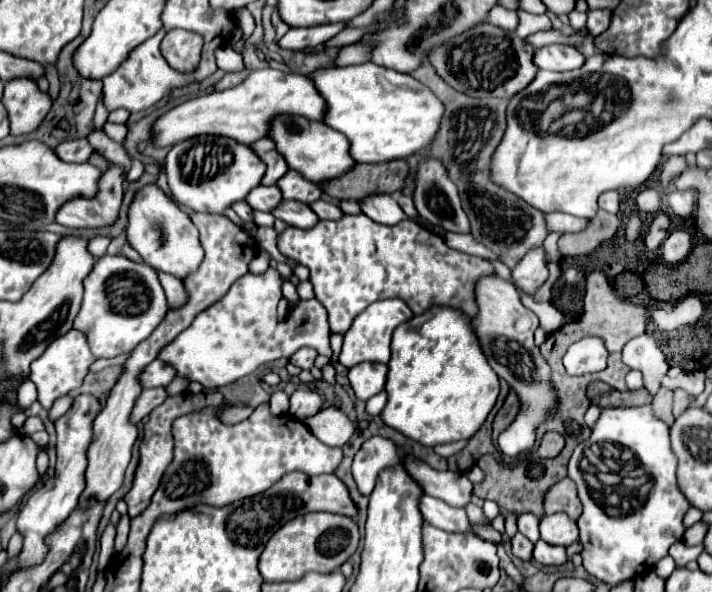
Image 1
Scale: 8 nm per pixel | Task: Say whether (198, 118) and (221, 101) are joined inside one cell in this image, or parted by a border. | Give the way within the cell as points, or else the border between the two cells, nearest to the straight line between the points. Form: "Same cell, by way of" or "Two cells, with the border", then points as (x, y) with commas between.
Same cell, by way of (211, 110)

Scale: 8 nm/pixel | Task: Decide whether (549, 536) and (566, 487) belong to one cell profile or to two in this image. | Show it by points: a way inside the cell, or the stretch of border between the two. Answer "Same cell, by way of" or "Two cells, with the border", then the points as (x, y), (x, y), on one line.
Two cells, with the border (546, 515), (554, 515), (555, 512), (564, 512), (566, 513), (566, 515), (569, 515), (569, 518), (571, 520), (576, 521)

